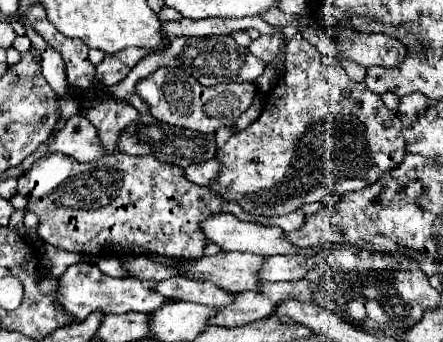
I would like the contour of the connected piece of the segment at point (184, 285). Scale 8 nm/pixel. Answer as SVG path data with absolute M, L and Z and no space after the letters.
M182 276L156 282L154 290L168 300L188 300L188 302L196 302L212 308L224 308L232 302L232 294L226 290L220 290L212 282L196 282Z

